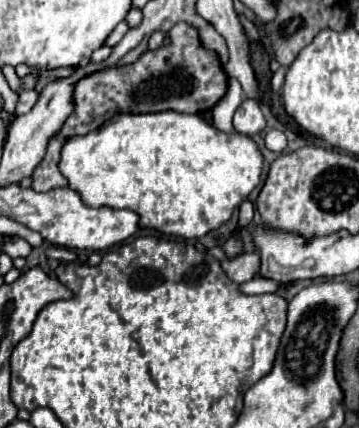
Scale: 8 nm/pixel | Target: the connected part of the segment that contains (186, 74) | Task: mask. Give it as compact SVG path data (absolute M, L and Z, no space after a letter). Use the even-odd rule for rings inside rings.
M185 22L175 24L169 30L169 44L159 50L147 50L141 58L129 66L113 66L101 72L95 72L75 86L75 112L67 118L61 132L49 142L43 162L33 174L31 188L37 192L47 192L57 186L67 186L65 176L59 172L59 150L67 136L87 134L101 126L115 114L147 114L147 112L187 112L197 114L211 110L227 90L227 76L215 52L205 50L199 42L197 30ZM95 124L95 126L93 126Z

